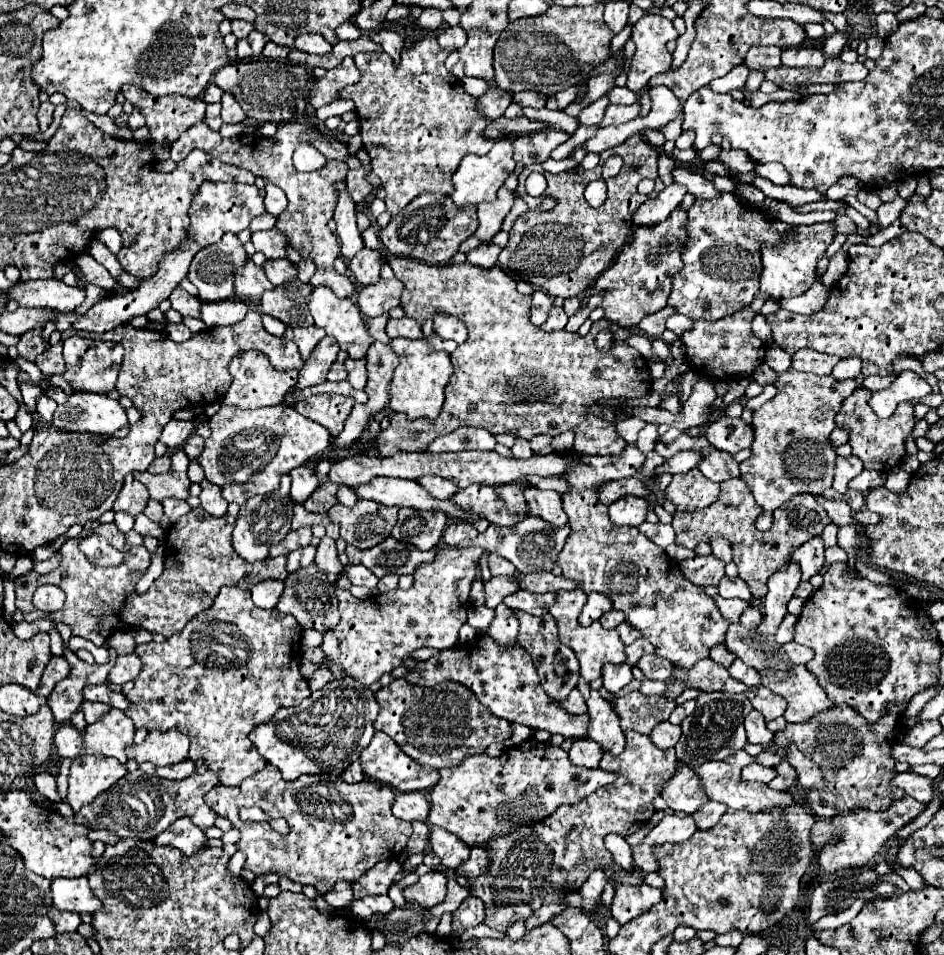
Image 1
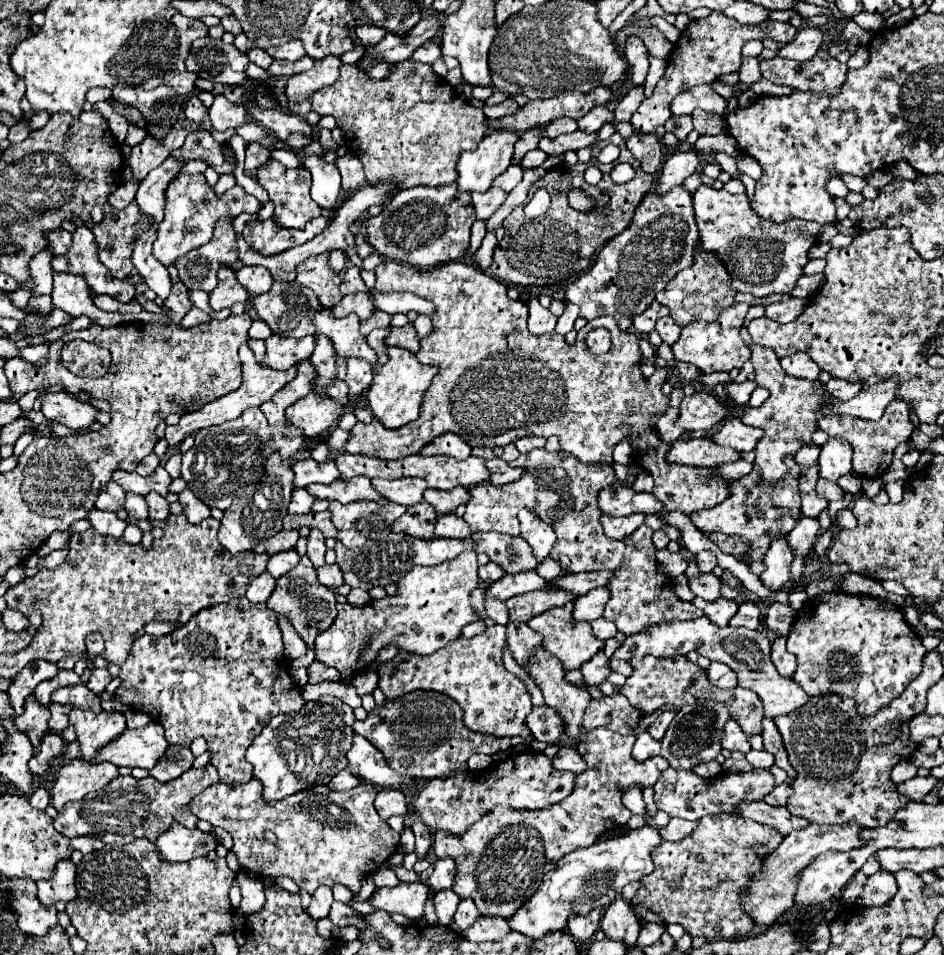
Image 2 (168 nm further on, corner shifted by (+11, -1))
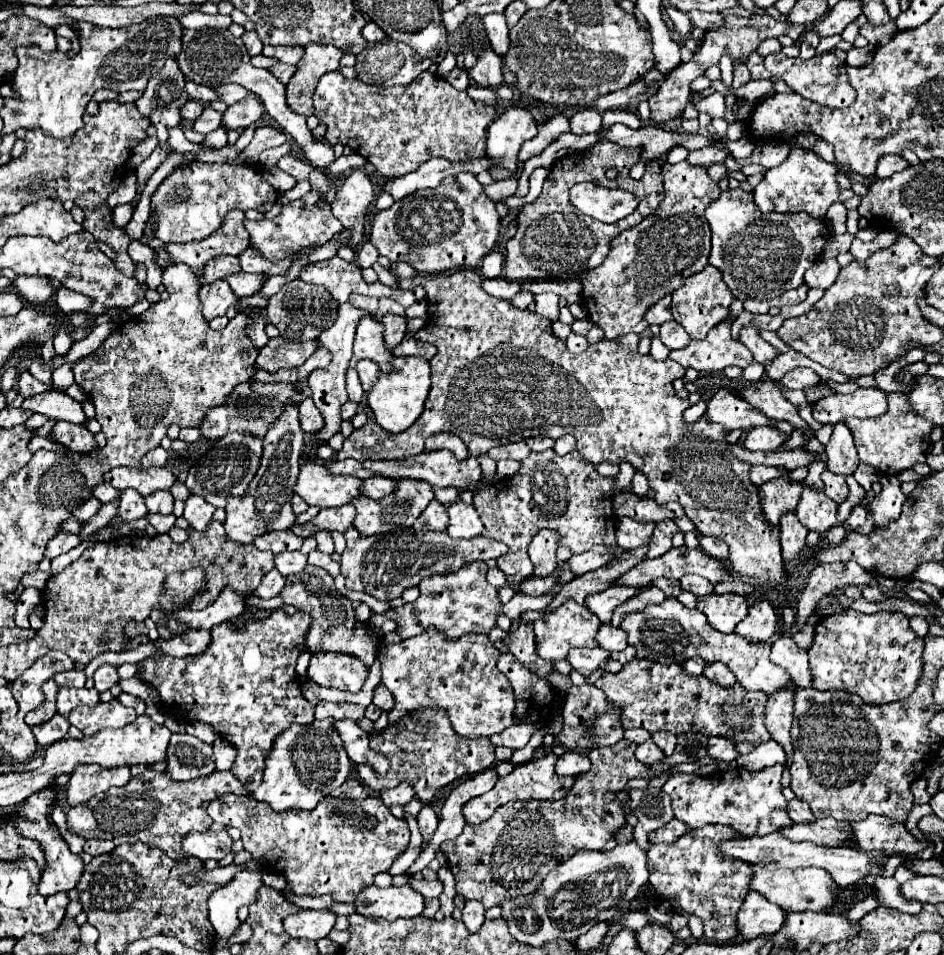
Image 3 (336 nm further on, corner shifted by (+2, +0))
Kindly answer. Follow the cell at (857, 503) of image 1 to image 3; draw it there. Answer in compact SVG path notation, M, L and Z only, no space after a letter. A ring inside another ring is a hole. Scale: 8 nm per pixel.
M824 470L822 472L822 482L824 482L824 492L836 502L836 504L842 504L846 498L848 498L848 486L846 486L846 480L844 476L838 476L830 470Z

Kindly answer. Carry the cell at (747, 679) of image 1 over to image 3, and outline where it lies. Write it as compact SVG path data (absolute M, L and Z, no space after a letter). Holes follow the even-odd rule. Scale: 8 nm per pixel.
M722 662L706 664L706 668L704 668L702 674L704 674L706 678L710 678L712 682L720 684L720 686L734 686L734 682L736 682L732 670L730 670L726 664L722 664Z

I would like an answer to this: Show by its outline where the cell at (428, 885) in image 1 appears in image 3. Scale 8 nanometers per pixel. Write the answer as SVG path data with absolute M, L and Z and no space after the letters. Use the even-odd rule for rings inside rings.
M408 884L402 888L366 886L366 890L362 890L362 894L358 894L354 900L354 906L356 914L362 914L364 918L384 918L388 922L394 922L398 918L420 916L424 910L424 898Z

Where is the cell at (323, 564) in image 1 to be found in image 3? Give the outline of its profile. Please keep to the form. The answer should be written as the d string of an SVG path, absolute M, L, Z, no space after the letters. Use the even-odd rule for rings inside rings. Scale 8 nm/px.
M318 532L314 538L318 542L318 550L320 552L324 552L324 554L332 554L334 552L334 542L332 542L332 534L330 532Z

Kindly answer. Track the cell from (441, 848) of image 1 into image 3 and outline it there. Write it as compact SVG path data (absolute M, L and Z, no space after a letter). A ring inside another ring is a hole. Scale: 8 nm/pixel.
M426 804L420 814L418 814L418 828L420 828L420 834L424 838L424 842L430 842L434 830L438 826L438 814L436 814L436 808L432 808L430 804Z

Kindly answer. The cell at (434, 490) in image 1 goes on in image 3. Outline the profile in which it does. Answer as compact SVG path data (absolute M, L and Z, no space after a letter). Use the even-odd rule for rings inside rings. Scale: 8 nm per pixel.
M372 476L362 482L362 494L374 500L384 498L386 494L394 492L394 488L396 488L396 482L390 478L382 478L382 476Z

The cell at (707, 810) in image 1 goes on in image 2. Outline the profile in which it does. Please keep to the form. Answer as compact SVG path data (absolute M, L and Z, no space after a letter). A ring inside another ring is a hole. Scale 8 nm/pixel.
M673 817L669 821L669 825L661 829L661 835L663 835L665 841L679 841L679 839L687 837L697 825L699 825L699 821L685 821L685 819Z

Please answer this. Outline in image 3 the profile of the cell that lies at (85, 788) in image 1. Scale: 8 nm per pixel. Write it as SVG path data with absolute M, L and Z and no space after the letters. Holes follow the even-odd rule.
M96 764L92 766L78 766L72 776L70 782L66 786L68 792L68 804L70 806L78 806L82 802L88 802L92 796L106 792L110 786L126 786L130 782L130 768L122 766L122 768L100 768Z

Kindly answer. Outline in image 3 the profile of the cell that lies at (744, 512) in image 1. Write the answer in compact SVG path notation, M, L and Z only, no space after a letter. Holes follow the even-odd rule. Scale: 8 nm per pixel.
M788 472L782 474L782 478L774 480L774 482L766 482L760 486L760 496L762 496L762 510L768 518L770 524L778 524L780 516L788 510L796 510L798 502L800 502L800 492L802 492L802 484L798 482L790 482Z

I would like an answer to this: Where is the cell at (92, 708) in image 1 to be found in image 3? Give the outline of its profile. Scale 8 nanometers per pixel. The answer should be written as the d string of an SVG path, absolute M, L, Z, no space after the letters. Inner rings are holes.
M56 714L52 720L48 720L48 722L44 722L44 724L40 724L40 726L32 726L32 730L34 730L34 738L40 742L40 746L50 746L50 744L54 744L56 740L62 740L62 738L66 738L68 736L68 728L70 728L70 724L68 724L68 720L64 718L64 716L60 716L60 714Z

